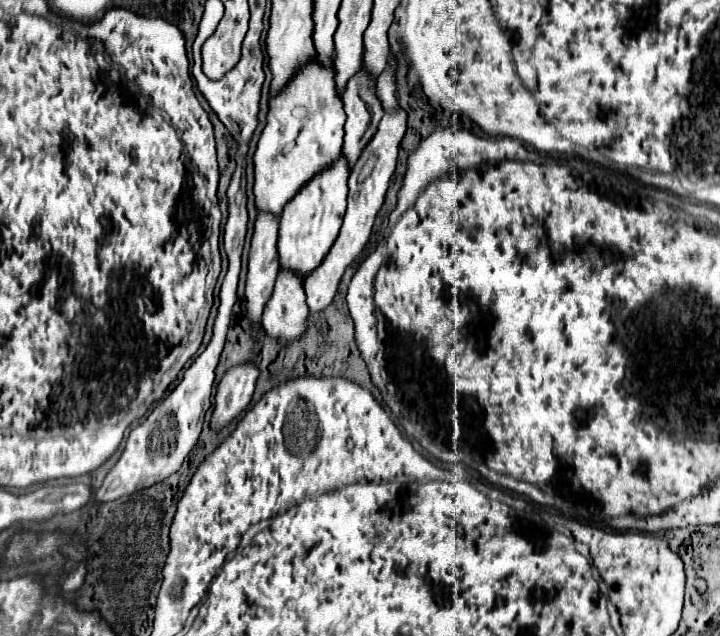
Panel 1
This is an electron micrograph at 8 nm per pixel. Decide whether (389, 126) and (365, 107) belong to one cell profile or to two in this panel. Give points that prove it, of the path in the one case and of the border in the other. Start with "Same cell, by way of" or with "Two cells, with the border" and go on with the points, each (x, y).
Two cells, with the border (351, 168), (362, 154), (367, 142), (370, 142), (370, 139), (376, 134), (380, 119), (384, 116), (385, 110)

